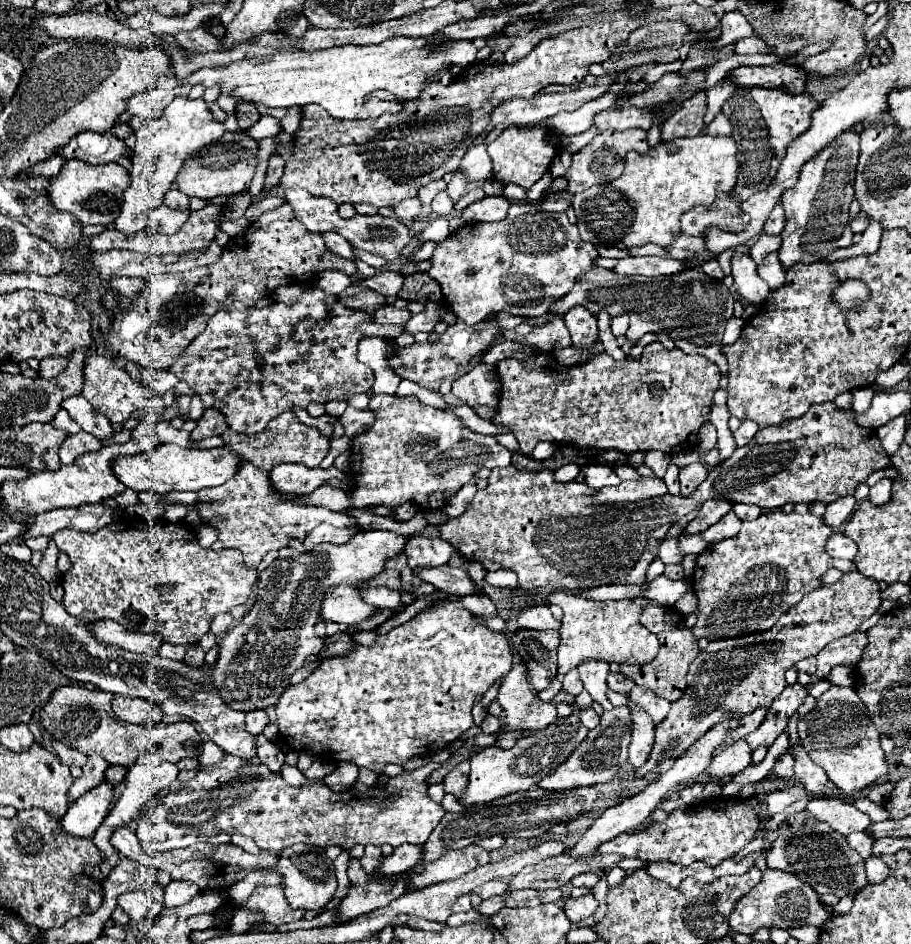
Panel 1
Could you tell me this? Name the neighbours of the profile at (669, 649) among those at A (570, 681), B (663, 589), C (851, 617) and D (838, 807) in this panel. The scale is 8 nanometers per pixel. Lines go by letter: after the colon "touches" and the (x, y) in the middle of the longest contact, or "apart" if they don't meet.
A: apart
B: touches (661, 605)
C: touches (686, 678)
D: apart

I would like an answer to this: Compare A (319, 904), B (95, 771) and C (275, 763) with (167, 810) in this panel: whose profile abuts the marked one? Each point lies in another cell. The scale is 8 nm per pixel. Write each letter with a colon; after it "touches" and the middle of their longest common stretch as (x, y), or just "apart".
A: touches (302, 843)
B: apart
C: touches (266, 766)

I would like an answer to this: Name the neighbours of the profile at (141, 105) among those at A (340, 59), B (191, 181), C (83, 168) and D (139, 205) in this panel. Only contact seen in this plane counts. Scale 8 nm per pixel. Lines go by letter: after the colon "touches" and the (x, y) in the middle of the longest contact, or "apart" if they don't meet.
A: touches (183, 83)
B: apart
C: apart
D: touches (165, 107)

